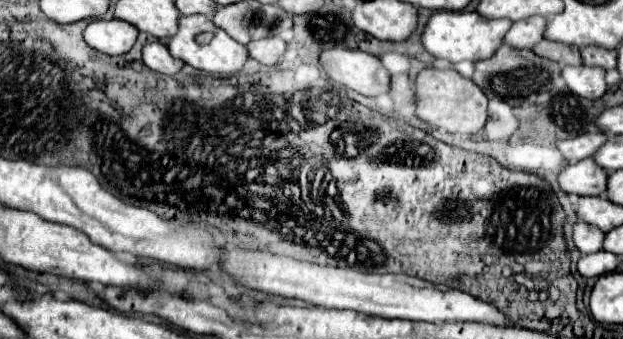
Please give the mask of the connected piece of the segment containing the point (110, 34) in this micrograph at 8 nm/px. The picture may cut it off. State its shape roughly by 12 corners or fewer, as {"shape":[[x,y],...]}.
{"shape":[[98,19],[84,41],[100,53],[132,49],[138,29],[128,21]]}

